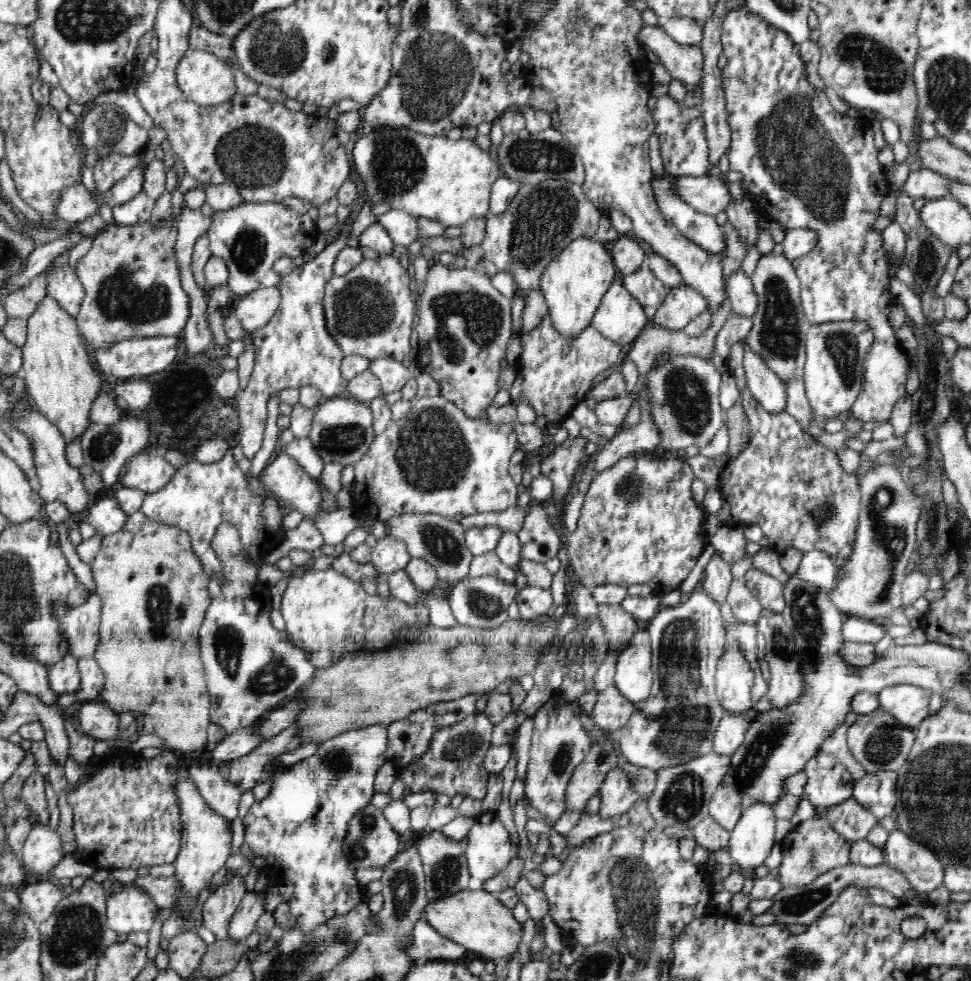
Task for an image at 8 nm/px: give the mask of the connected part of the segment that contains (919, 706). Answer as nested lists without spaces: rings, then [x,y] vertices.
[[[894,684],[894,686],[888,686],[878,692],[877,698],[881,709],[892,715],[900,725],[904,725],[910,729],[916,729],[918,724],[930,715],[929,702],[931,693],[931,691],[912,684]]]

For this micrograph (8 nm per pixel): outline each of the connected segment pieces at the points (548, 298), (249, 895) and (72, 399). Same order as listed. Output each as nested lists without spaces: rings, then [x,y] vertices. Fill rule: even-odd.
[[[578,237],[550,260],[541,276],[541,293],[556,332],[574,339],[593,323],[604,293],[617,275],[609,246],[594,238]]]
[[[246,891],[228,928],[230,940],[244,941],[256,928],[258,919],[266,912],[264,899],[255,892]]]
[[[46,294],[34,315],[27,319],[27,340],[21,350],[22,376],[29,401],[38,412],[48,417],[48,420],[62,433],[66,445],[70,445],[74,438],[81,437],[91,427],[90,410],[94,400],[99,398],[102,386],[102,380],[88,358],[87,347],[83,336],[79,334],[76,319],[68,315],[56,300]]]

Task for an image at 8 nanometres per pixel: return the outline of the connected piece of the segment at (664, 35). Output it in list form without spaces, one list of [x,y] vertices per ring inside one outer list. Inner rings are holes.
[[[644,25],[640,28],[638,41],[646,49],[652,50],[660,58],[660,63],[672,78],[684,82],[688,92],[701,86],[703,72],[703,52],[701,45],[678,44],[662,27]]]

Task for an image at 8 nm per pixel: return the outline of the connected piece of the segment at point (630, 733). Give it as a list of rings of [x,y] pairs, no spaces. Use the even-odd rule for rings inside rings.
[[[700,584],[690,594],[689,597],[690,599],[687,602],[680,603],[678,606],[663,606],[662,609],[658,611],[649,622],[644,624],[651,638],[653,668],[653,687],[650,691],[651,695],[648,696],[648,698],[641,700],[640,702],[634,703],[634,712],[633,715],[629,718],[628,724],[617,731],[620,754],[622,754],[622,756],[624,756],[624,758],[630,762],[630,764],[635,764],[638,767],[652,769],[653,771],[660,771],[661,768],[666,768],[670,765],[674,766],[677,764],[684,764],[693,758],[698,758],[698,756],[712,752],[714,733],[716,732],[716,728],[718,728],[720,719],[726,712],[725,708],[718,700],[715,689],[715,672],[717,669],[717,662],[722,654],[724,654],[727,643],[730,642],[730,638],[725,635],[726,629],[722,623],[722,616],[720,615],[721,604],[716,603],[712,598],[709,598],[709,595],[703,590]]]

